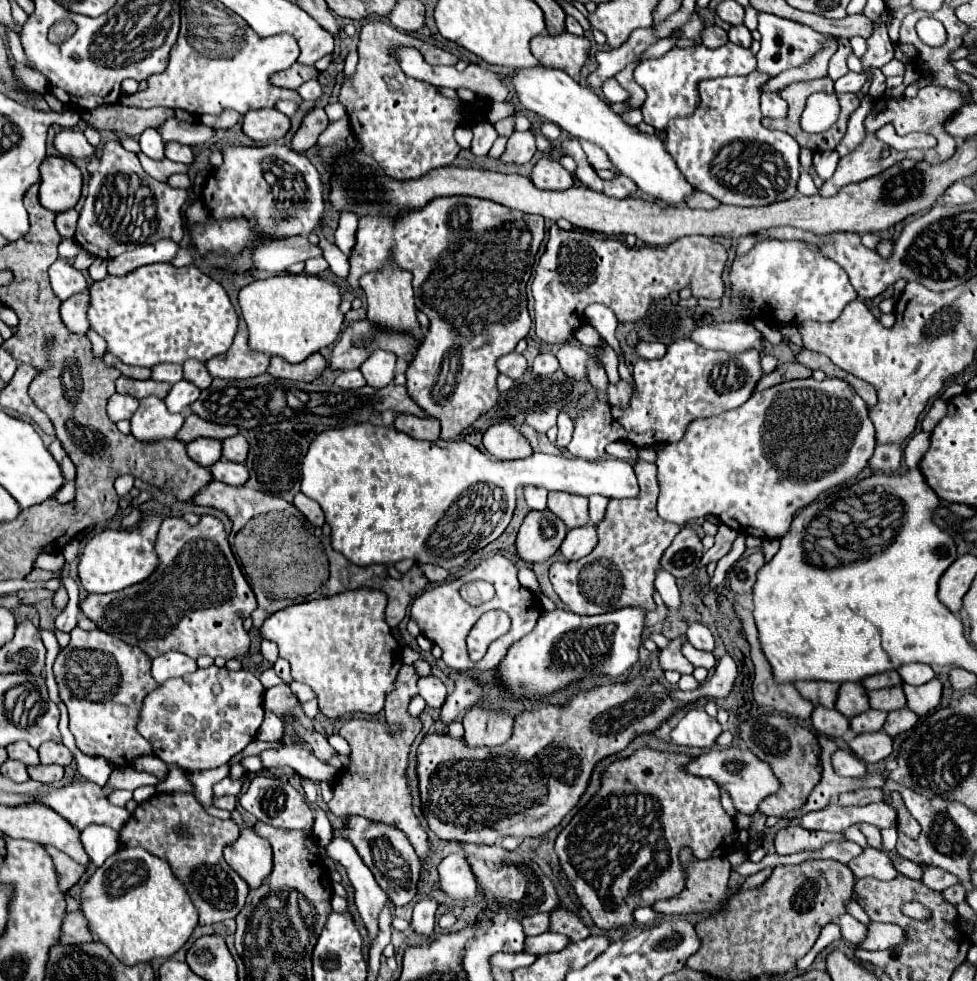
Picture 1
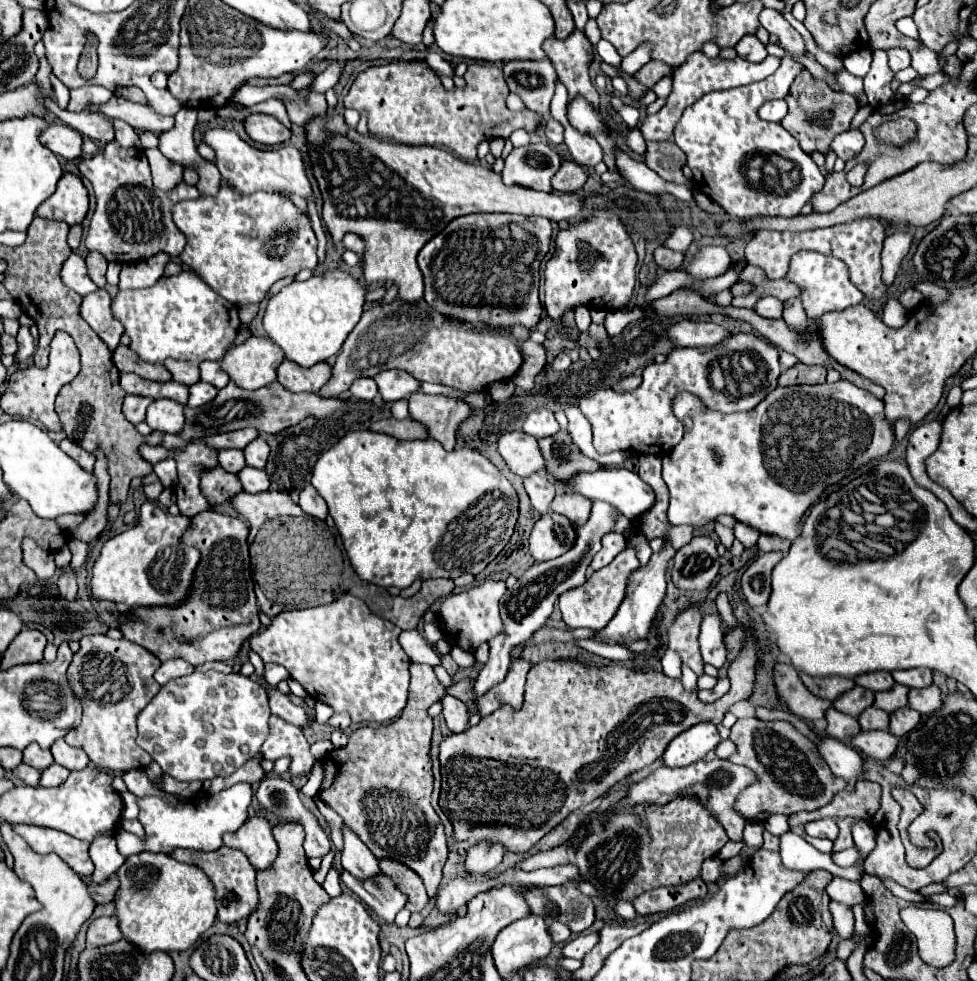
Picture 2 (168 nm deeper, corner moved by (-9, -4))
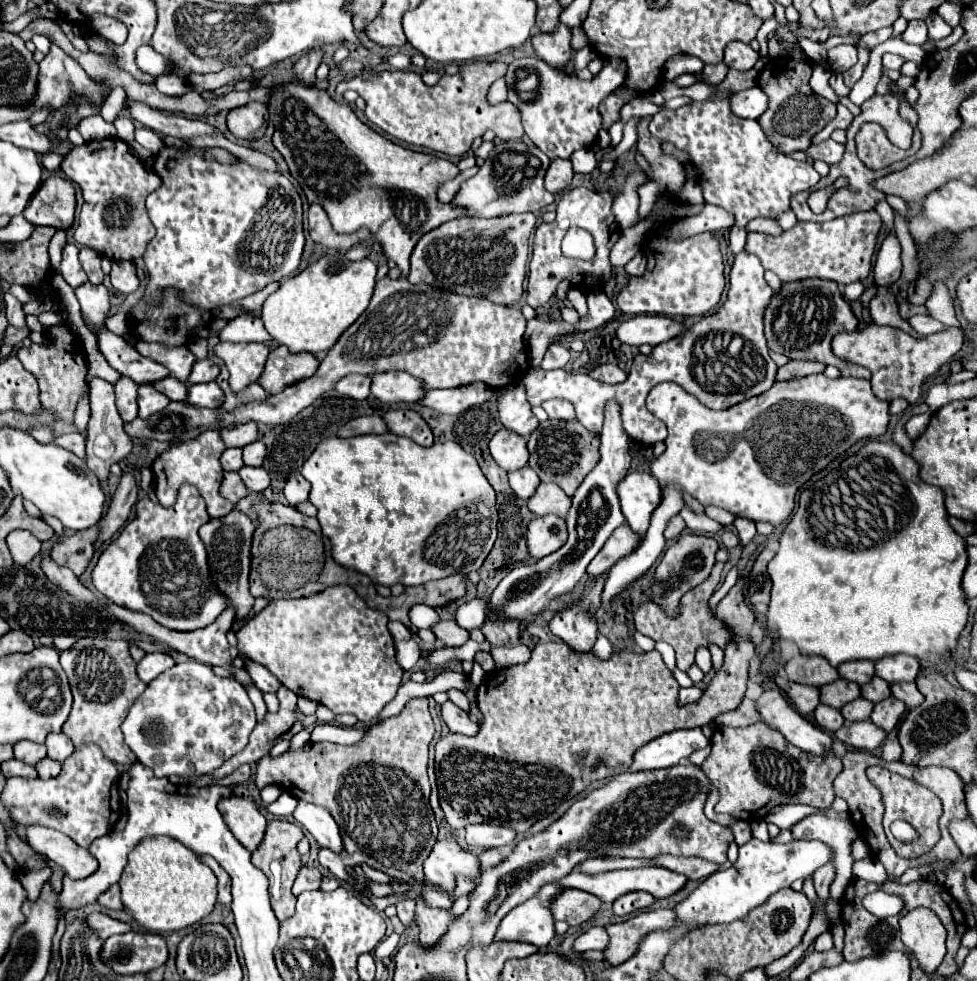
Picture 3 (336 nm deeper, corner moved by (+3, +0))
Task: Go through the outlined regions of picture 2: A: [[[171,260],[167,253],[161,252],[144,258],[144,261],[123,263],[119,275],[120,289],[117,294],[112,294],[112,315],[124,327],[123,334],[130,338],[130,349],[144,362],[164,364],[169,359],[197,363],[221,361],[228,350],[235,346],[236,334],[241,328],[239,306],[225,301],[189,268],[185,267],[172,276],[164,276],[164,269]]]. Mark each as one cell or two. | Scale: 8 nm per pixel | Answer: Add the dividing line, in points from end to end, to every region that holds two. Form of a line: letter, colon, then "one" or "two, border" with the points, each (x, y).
A: two, border (162, 274), (153, 285), (120, 289)

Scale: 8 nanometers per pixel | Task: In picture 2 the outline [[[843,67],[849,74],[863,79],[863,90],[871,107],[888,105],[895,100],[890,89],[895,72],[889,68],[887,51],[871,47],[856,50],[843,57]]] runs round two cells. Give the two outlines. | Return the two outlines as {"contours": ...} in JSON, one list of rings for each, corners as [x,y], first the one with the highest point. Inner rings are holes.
{"contours":[[[[866,47],[843,57],[843,67],[849,74],[864,79],[865,74],[870,70],[872,60],[872,49]]],[[[872,49],[872,58],[870,70],[863,79],[863,90],[868,104],[875,108],[895,100],[895,94],[890,89],[895,72],[889,68],[887,51]]]]}

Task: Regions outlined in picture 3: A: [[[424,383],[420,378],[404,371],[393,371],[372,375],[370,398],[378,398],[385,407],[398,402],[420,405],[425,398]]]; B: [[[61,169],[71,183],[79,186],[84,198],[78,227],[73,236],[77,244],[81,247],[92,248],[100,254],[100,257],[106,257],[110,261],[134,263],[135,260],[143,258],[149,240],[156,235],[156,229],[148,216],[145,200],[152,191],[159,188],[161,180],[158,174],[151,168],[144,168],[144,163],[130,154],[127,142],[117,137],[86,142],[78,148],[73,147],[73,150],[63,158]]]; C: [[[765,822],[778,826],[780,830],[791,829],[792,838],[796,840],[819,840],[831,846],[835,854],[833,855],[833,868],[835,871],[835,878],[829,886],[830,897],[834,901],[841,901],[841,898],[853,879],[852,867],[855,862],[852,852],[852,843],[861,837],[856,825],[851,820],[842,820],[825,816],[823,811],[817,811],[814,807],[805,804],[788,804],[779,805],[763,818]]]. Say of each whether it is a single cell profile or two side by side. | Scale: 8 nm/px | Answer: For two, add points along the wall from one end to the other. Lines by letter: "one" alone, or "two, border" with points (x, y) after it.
A: one
B: one
C: two, border (816, 811), (800, 819), (791, 829)

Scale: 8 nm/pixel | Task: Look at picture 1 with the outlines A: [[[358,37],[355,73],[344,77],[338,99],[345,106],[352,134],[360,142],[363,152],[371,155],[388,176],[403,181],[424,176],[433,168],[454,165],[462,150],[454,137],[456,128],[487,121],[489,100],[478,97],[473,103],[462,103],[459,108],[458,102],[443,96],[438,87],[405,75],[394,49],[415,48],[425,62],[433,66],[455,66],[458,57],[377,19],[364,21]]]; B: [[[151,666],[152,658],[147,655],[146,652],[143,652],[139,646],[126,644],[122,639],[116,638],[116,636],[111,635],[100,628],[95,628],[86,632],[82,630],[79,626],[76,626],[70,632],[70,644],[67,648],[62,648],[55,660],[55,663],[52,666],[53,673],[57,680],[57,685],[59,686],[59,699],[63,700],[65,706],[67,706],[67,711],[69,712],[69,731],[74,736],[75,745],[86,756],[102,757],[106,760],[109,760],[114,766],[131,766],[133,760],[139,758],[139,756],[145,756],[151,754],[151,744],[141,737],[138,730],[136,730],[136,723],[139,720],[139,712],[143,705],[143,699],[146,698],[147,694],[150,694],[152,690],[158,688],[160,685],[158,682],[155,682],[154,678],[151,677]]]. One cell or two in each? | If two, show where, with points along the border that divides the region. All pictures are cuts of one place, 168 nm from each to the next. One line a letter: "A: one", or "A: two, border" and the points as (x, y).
A: one
B: one

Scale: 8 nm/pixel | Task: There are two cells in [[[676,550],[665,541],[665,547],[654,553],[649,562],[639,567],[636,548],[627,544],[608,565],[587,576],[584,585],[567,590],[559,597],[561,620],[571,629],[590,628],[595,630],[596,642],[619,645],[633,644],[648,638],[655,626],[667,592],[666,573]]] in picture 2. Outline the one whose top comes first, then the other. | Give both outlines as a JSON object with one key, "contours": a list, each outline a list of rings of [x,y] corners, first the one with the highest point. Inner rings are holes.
{"contours":[[[[665,541],[665,547],[659,553],[654,553],[649,562],[638,567],[636,572],[632,573],[625,588],[625,598],[620,603],[620,608],[614,615],[614,618],[604,626],[603,630],[597,630],[596,642],[602,644],[619,645],[624,647],[625,644],[633,644],[648,638],[650,630],[655,626],[655,621],[659,617],[660,609],[664,603],[664,597],[667,592],[666,573],[670,568],[670,561],[676,555],[676,550],[672,545]]],[[[627,544],[608,565],[595,570],[592,576],[587,576],[584,585],[576,586],[575,589],[567,590],[559,597],[559,609],[561,620],[571,629],[590,628],[590,630],[603,630],[604,626],[614,618],[620,608],[620,603],[625,598],[625,588],[632,573],[639,567],[639,560],[636,558],[636,548]]]]}

